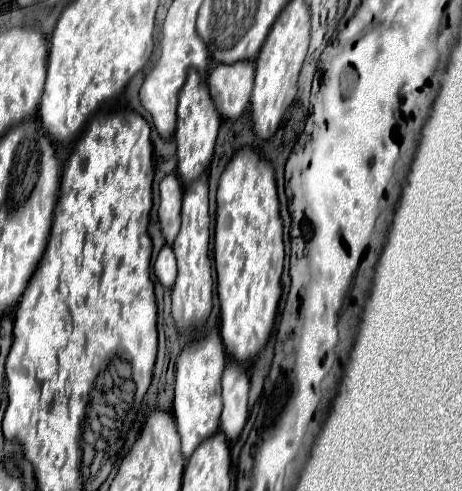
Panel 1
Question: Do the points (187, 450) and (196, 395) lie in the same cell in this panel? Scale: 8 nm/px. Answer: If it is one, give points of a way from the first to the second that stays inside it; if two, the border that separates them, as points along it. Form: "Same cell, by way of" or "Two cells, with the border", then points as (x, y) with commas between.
Same cell, by way of (186, 435), (192, 413)

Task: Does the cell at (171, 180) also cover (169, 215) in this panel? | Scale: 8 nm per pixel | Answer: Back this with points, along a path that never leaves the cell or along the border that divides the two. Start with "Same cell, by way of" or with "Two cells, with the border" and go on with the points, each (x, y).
Same cell, by way of (172, 198)

